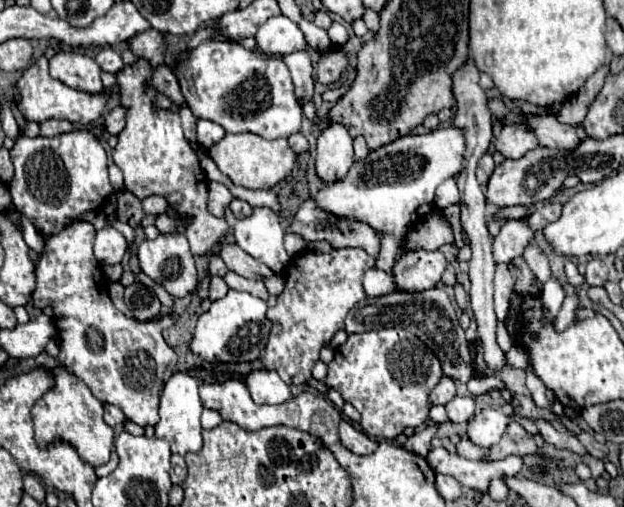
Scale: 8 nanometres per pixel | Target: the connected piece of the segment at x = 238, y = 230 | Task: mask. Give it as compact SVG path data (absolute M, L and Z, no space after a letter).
M255 208L249 218L235 220L233 228L237 244L259 262L265 262L271 270L285 270L291 262L283 248L285 232L273 210Z

